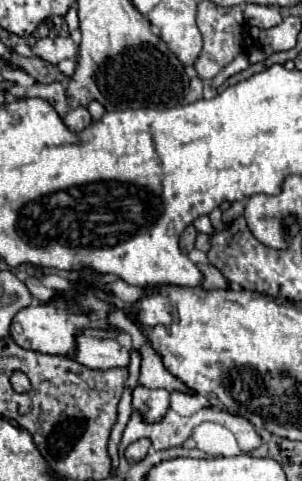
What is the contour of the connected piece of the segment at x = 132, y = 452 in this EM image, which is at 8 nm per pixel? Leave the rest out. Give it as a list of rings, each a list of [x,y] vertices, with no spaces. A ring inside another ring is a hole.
[[[141,438],[137,442],[133,442],[127,450],[125,450],[125,458],[129,464],[135,464],[135,462],[141,462],[145,456],[147,456],[147,450],[149,450],[151,442],[147,438]]]

